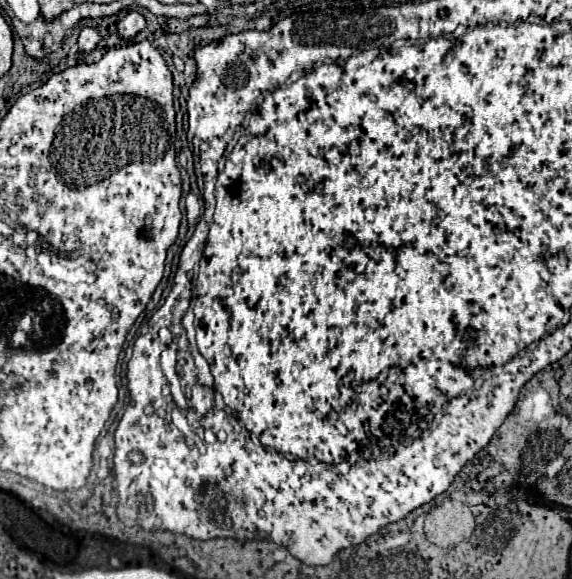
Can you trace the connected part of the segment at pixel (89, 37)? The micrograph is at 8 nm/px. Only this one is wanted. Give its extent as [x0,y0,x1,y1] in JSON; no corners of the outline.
[78,27,100,53]

